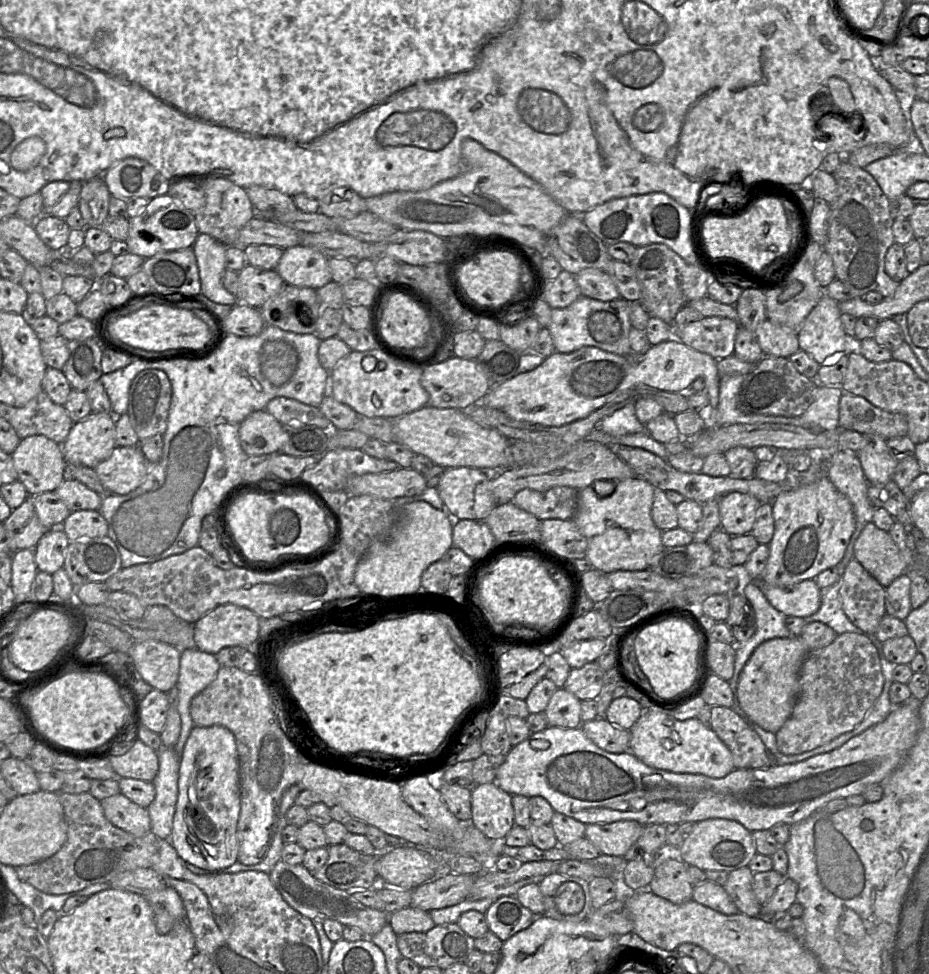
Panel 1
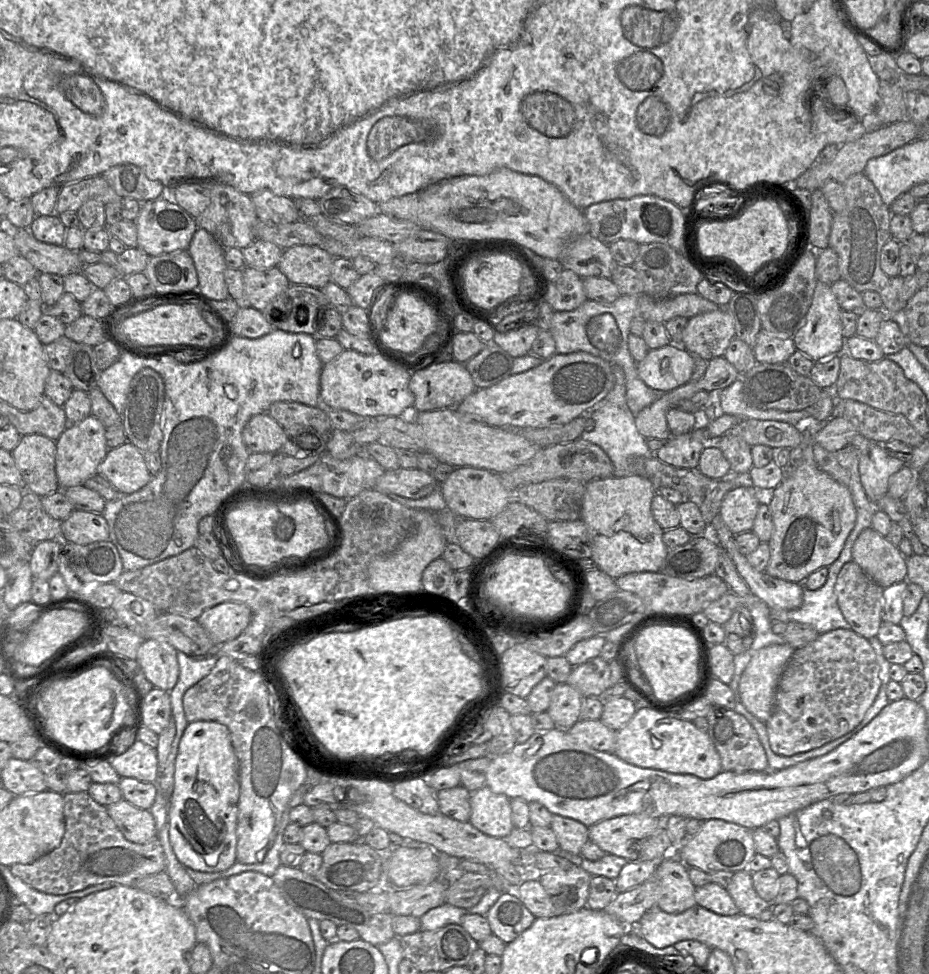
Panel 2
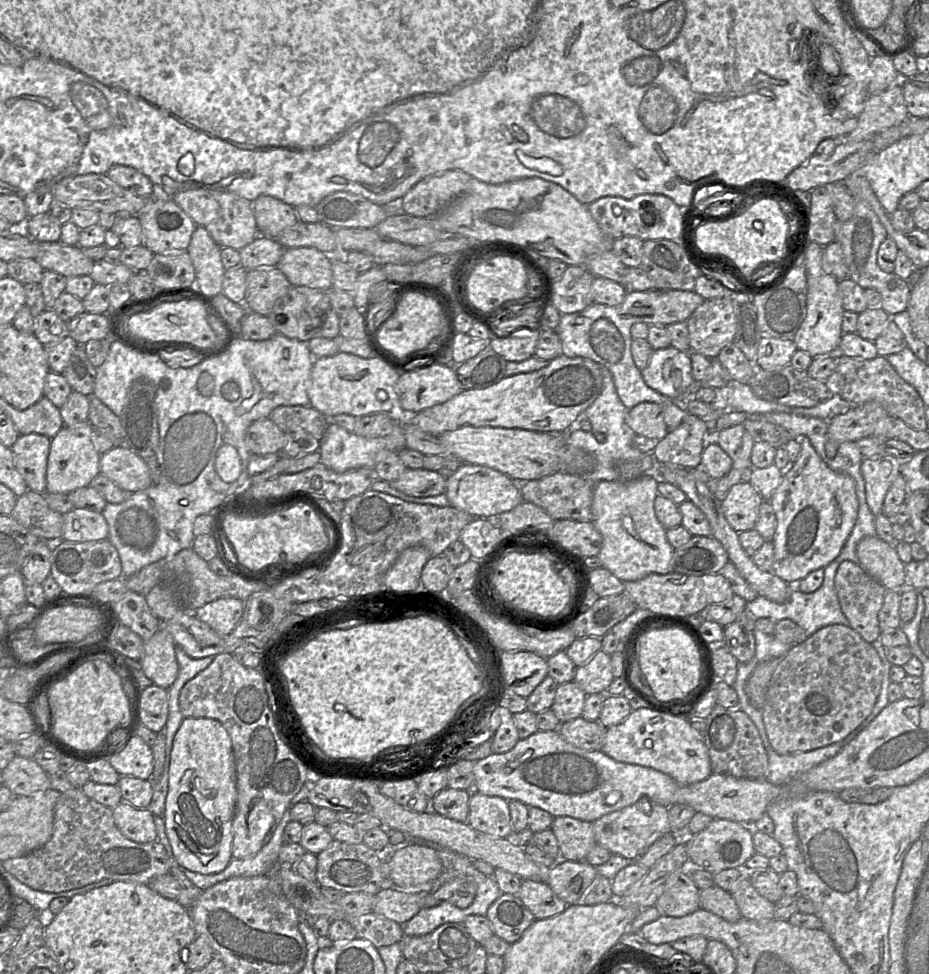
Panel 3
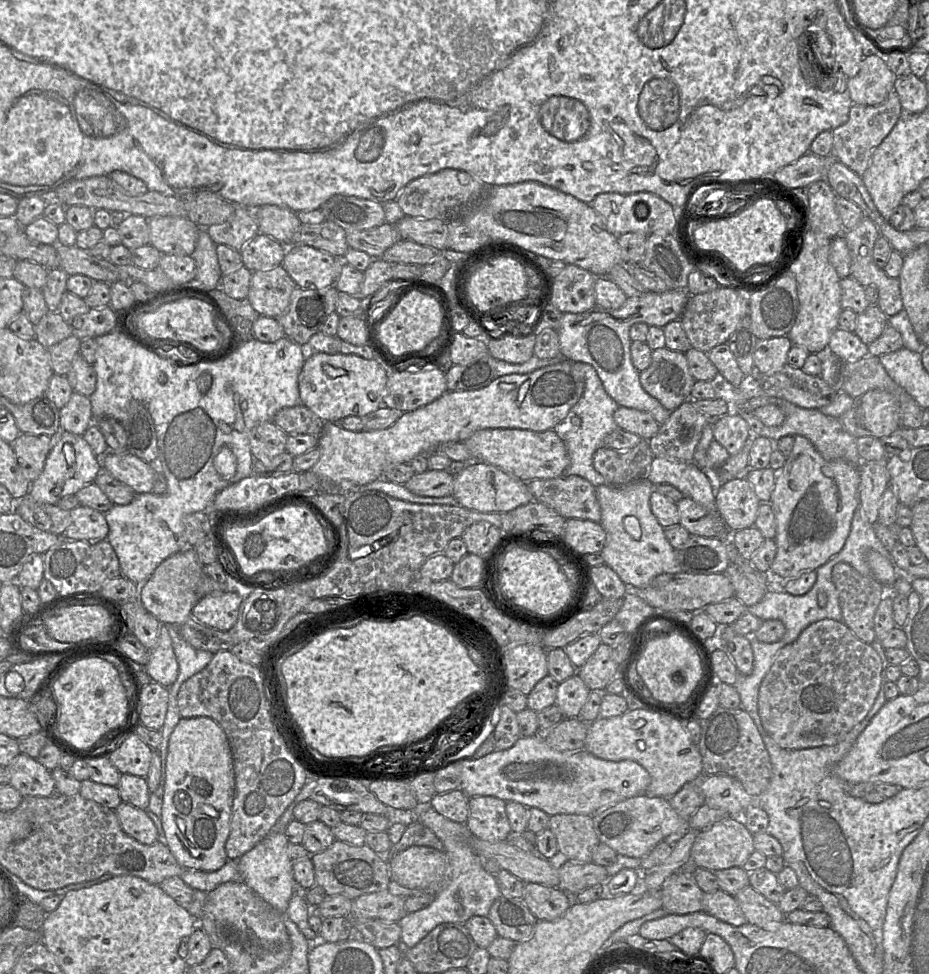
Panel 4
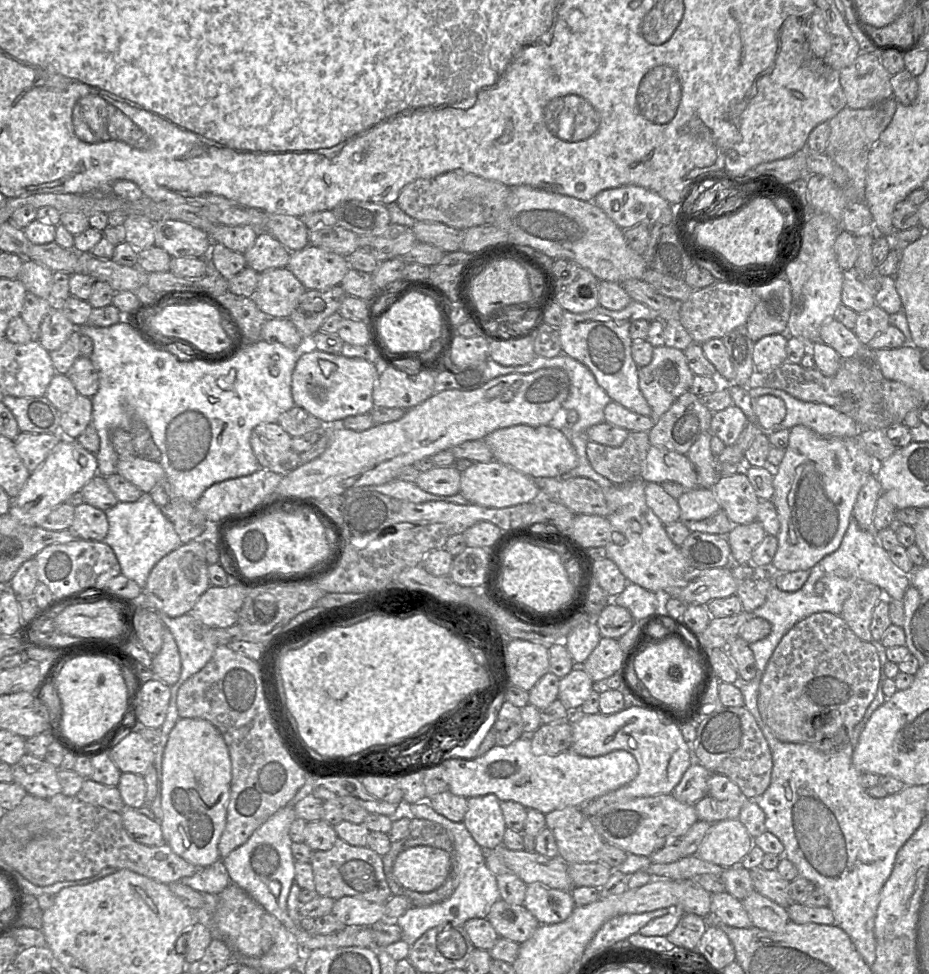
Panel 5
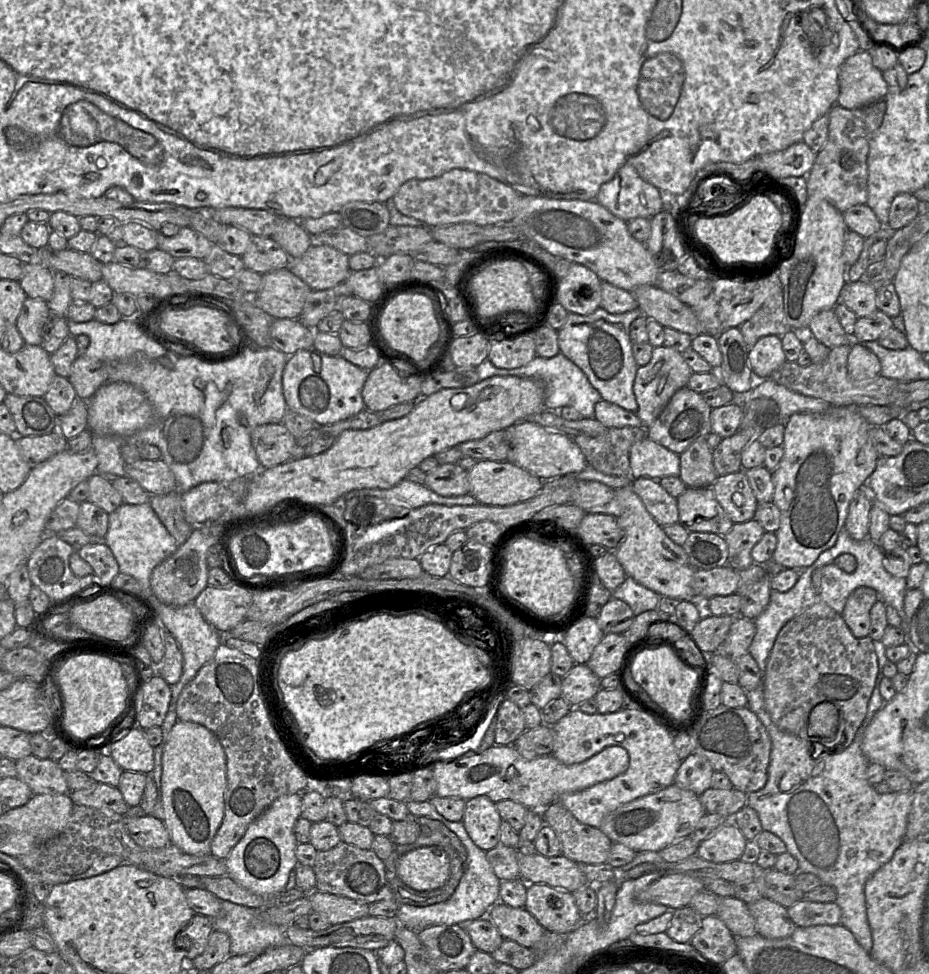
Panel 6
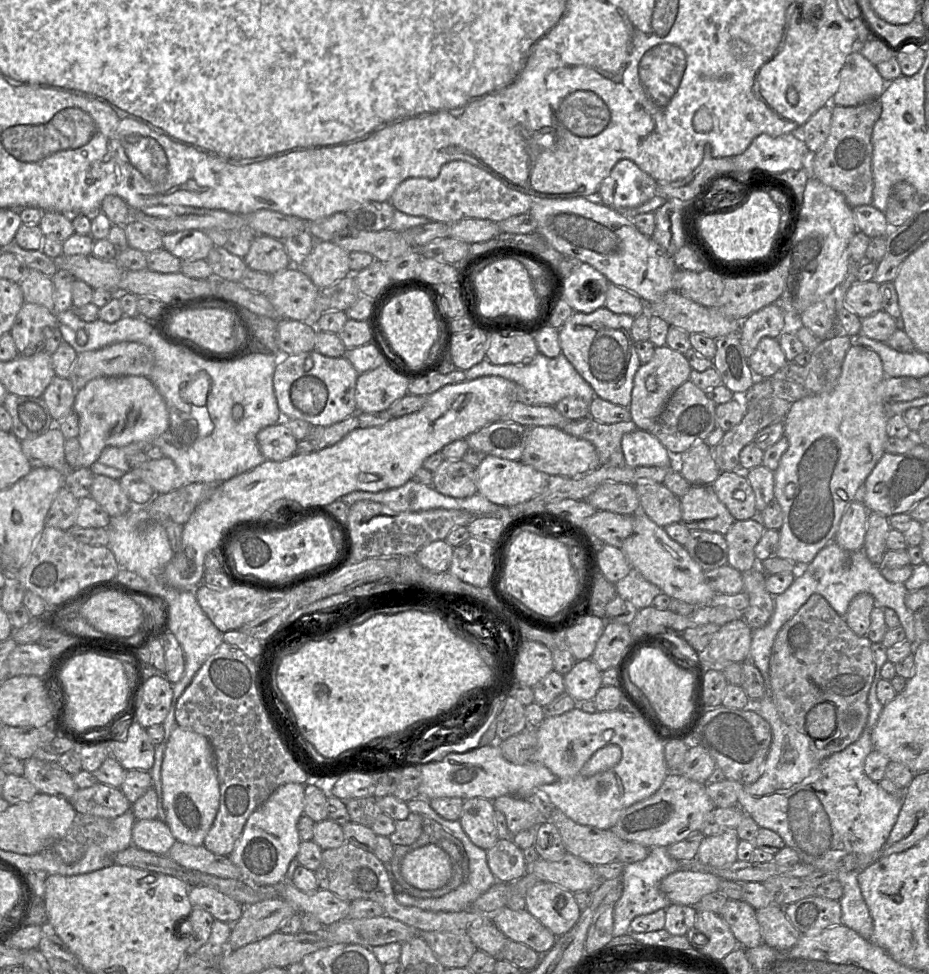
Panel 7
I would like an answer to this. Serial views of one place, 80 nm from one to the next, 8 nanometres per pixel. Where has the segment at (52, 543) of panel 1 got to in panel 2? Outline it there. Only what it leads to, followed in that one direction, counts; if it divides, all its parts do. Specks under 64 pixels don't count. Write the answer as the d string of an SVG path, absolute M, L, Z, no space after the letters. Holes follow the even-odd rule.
M61 539L46 540L34 545L29 557L33 579L50 580L58 572L58 556L62 549Z

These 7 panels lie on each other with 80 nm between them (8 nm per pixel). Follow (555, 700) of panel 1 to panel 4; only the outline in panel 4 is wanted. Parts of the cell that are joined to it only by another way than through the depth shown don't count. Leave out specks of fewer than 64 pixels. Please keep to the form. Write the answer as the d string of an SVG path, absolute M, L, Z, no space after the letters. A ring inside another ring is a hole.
M575 673L559 683L556 692L555 704L564 717L580 717L581 709L588 699L590 689Z

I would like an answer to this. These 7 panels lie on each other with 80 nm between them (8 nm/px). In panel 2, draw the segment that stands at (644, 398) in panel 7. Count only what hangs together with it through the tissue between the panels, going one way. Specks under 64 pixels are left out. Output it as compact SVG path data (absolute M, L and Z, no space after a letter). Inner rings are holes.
M671 342L661 348L650 349L646 357L637 363L638 375L651 389L669 392L692 380L695 366L694 358L695 356L682 345Z

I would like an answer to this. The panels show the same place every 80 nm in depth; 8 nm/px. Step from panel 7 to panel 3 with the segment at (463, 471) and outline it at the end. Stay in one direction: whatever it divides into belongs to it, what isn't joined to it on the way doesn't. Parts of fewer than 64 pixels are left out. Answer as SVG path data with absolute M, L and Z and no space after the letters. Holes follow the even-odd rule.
M406 469L396 480L389 482L390 485L414 497L437 496L446 491L446 482L438 472L426 469Z

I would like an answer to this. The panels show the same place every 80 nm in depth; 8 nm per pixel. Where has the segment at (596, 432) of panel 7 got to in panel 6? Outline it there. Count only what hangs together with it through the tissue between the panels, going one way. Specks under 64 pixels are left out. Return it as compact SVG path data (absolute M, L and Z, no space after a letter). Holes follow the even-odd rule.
M643 427L610 428L605 434L572 437L584 454L588 465L606 475L632 478L629 454L631 447L647 437Z

